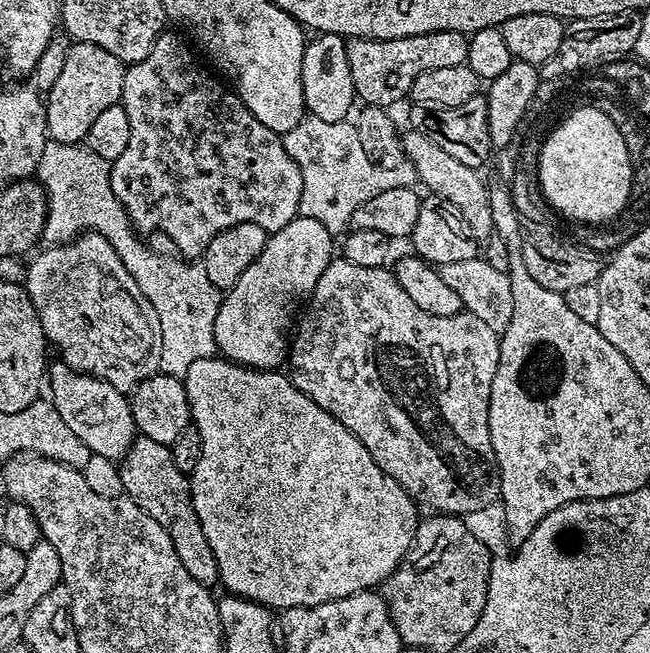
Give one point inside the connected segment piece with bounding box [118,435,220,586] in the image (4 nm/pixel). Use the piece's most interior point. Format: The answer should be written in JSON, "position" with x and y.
{"position":[150,477]}

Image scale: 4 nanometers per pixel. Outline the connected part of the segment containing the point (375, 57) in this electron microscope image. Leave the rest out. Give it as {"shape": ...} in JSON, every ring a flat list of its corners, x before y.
{"shape":[[431,32,389,40,353,36,346,43,346,58,350,62,350,78,354,78,357,97,368,106,393,106,411,93,418,74,438,70,438,66,467,64,468,36,462,32]]}

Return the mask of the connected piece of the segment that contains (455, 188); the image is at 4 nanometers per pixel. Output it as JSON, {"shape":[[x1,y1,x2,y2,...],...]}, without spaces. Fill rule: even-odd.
{"shape":[[408,130,403,133,402,139,407,163,412,165,417,181,421,185,424,183,431,195,441,196,454,202,454,206,458,206,458,210,462,210,462,218,470,226,471,233,478,242,490,240,494,230,490,211,489,185,484,184,483,178,480,177,481,173,475,168,458,162,458,158,446,154,446,150,442,150,442,146,436,145,424,132]]}

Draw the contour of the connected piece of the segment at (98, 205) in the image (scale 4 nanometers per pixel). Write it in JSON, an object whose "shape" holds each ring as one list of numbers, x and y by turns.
{"shape":[[49,142,44,147,38,169,39,183,43,184,49,202,43,243,48,246,66,244,86,231,106,237,130,270,134,282,138,282,142,294,150,298,150,306,158,310,158,322,162,326,160,372,182,378,194,362,217,355,214,328,222,299,221,289,206,278,203,263,181,258,171,251,155,252,140,241,143,239,132,227,122,202,114,194,111,174,109,161,98,158,87,146]]}

